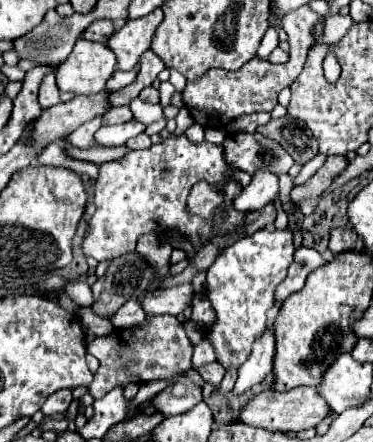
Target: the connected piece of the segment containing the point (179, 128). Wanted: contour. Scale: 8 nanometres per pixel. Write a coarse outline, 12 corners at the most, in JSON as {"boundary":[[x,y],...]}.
{"boundary":[[186,107],[176,117],[172,133],[164,129],[160,135],[182,135],[194,123]]}

